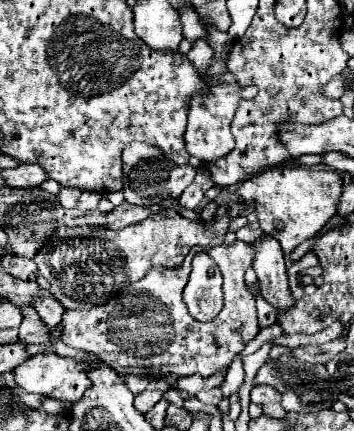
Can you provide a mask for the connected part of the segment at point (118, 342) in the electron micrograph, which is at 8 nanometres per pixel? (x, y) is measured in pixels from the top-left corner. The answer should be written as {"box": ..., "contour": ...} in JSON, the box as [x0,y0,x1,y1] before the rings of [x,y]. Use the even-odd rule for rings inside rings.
{"box":[61,240,259,378],"contour":[[[237,240],[231,246],[221,244],[205,250],[223,274],[225,306],[215,320],[195,320],[183,302],[183,288],[195,254],[195,250],[191,250],[179,268],[151,268],[139,282],[131,284],[105,306],[95,306],[91,310],[65,310],[61,318],[61,342],[77,350],[87,348],[87,352],[97,354],[119,374],[125,374],[125,370],[147,370],[153,376],[177,374],[184,377],[199,372],[203,378],[209,378],[215,372],[225,370],[235,354],[241,352],[259,332],[255,300],[243,280],[245,270],[253,264],[253,246]]]}

